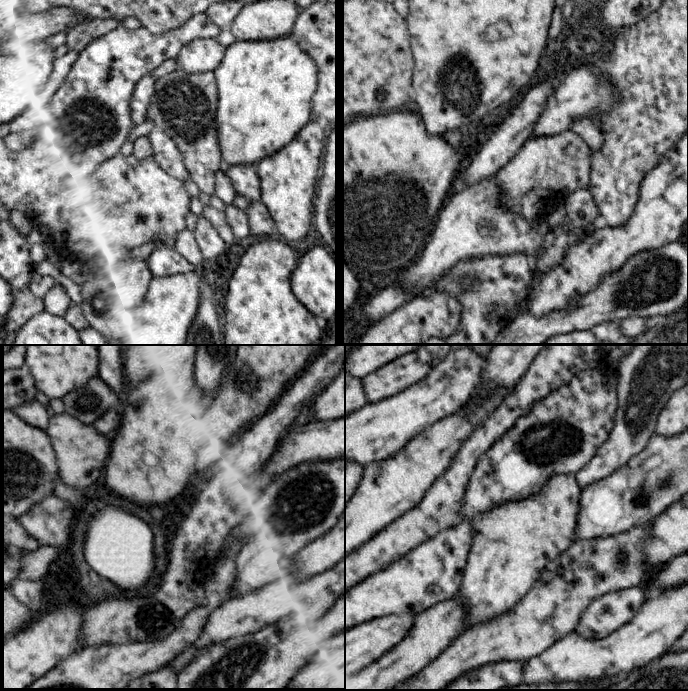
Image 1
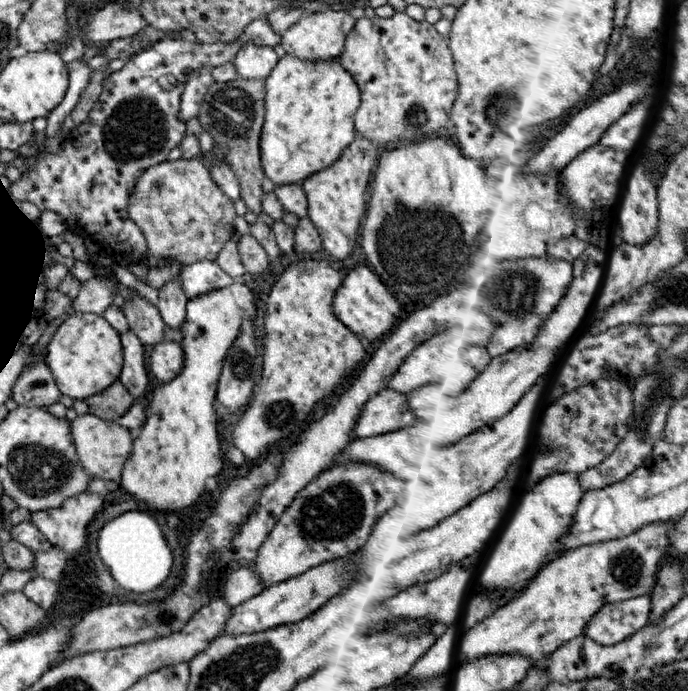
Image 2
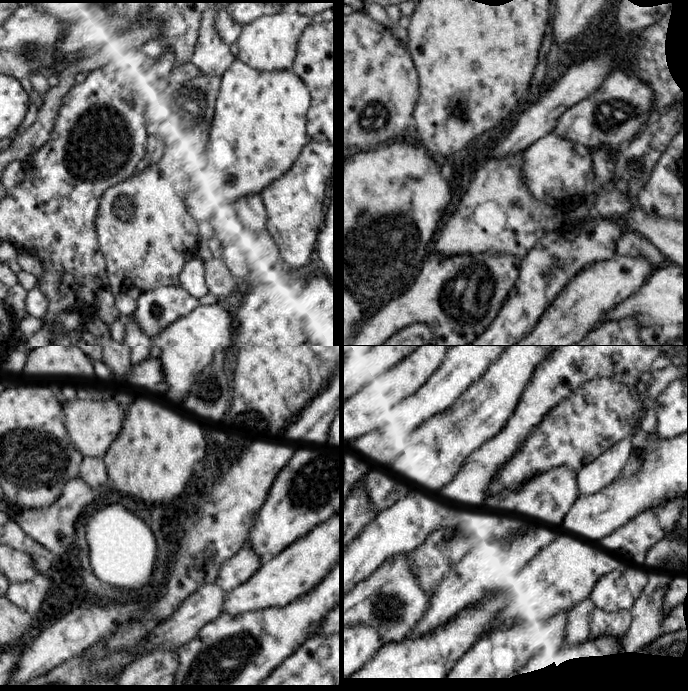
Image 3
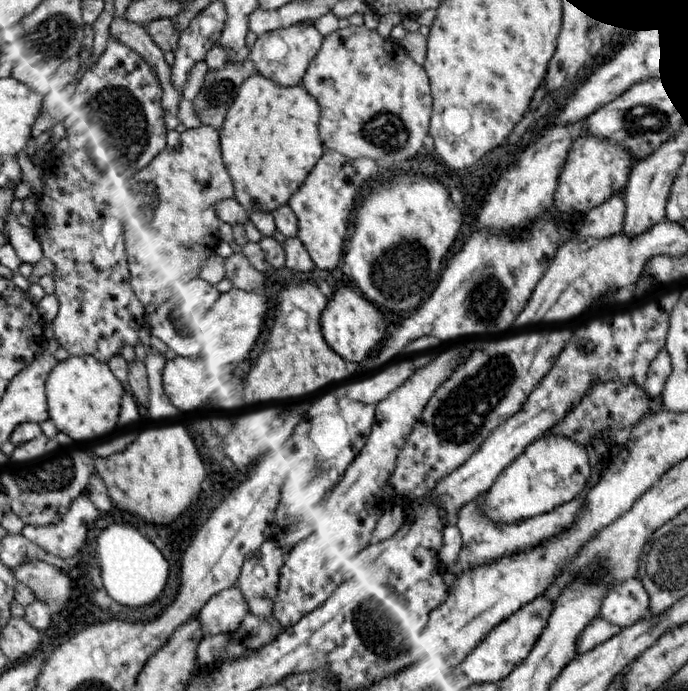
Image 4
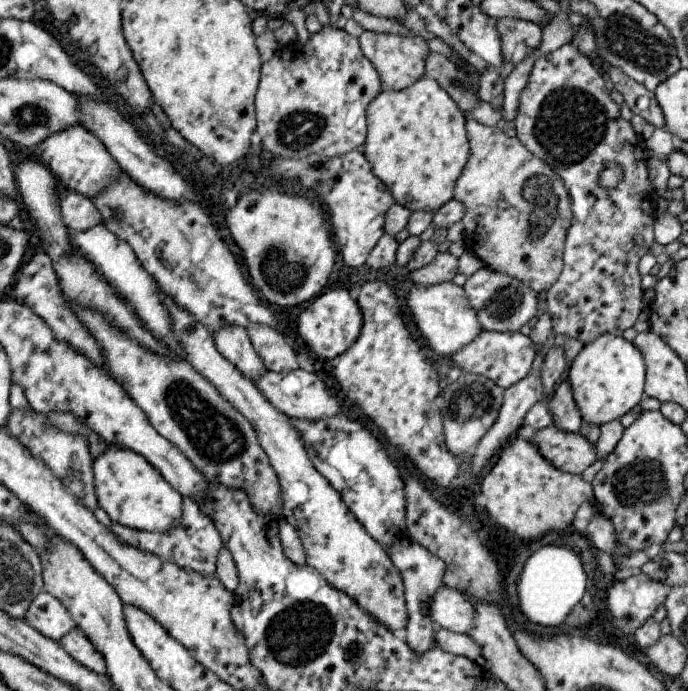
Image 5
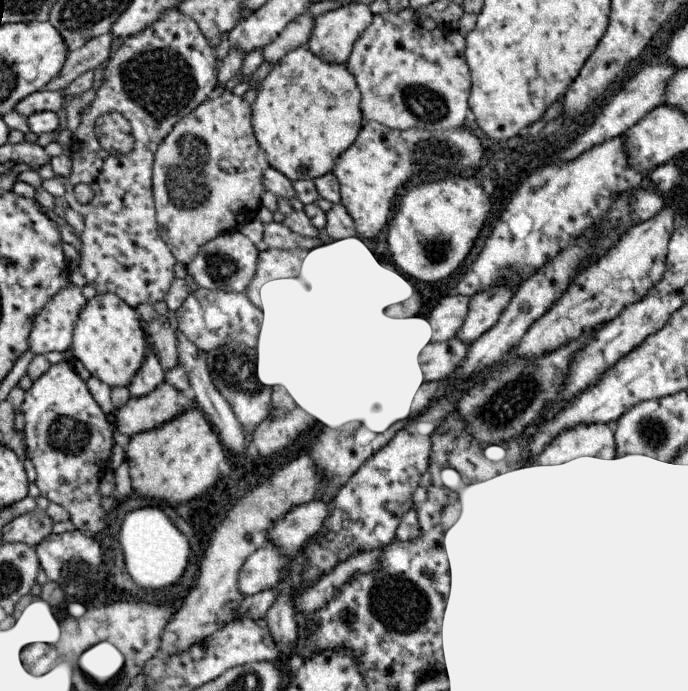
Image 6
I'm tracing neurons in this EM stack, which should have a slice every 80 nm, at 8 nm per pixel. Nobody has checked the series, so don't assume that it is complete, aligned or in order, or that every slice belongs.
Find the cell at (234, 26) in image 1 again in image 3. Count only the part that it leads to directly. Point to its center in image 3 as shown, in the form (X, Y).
(269, 44)

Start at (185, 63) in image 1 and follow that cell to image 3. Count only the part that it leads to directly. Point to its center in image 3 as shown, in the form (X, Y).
(212, 56)

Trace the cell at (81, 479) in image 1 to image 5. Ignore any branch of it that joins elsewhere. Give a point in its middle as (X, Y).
(570, 452)

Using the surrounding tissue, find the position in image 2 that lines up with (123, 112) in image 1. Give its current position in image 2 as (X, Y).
(166, 120)

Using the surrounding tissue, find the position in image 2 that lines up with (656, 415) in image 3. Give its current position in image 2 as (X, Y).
(669, 423)

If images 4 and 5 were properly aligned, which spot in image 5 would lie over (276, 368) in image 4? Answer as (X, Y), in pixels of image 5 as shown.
(411, 357)

